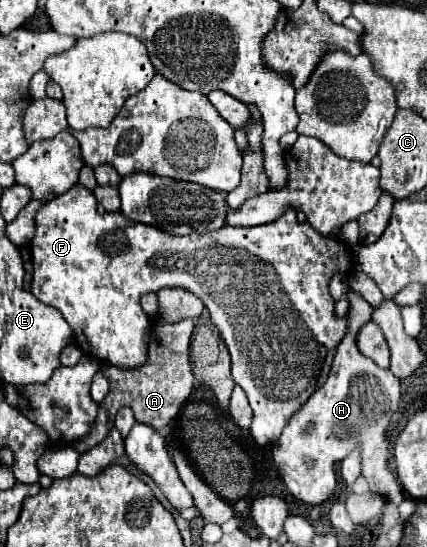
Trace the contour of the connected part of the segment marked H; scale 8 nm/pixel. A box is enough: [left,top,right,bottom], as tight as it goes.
[272,290,402,504]

